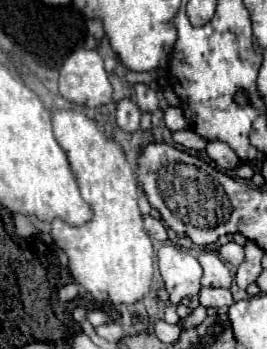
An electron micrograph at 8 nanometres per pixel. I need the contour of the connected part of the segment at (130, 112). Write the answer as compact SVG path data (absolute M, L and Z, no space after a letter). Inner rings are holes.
M124 97L118 101L118 107L116 107L116 123L122 131L128 131L128 133L134 133L140 129L140 107L136 107L136 103L132 103L130 97Z

